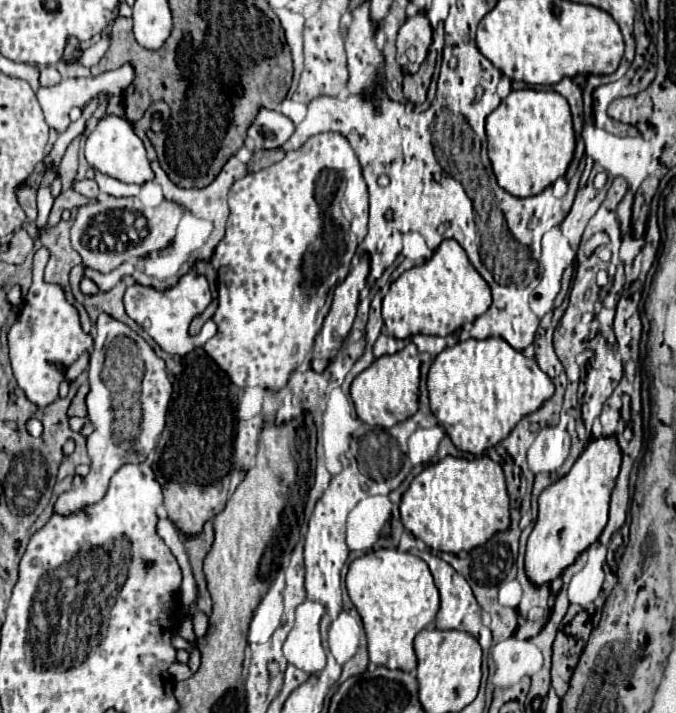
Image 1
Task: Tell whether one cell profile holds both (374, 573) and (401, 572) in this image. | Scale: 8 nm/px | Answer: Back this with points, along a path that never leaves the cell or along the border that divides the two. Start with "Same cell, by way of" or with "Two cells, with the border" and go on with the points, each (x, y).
Same cell, by way of (387, 573)

